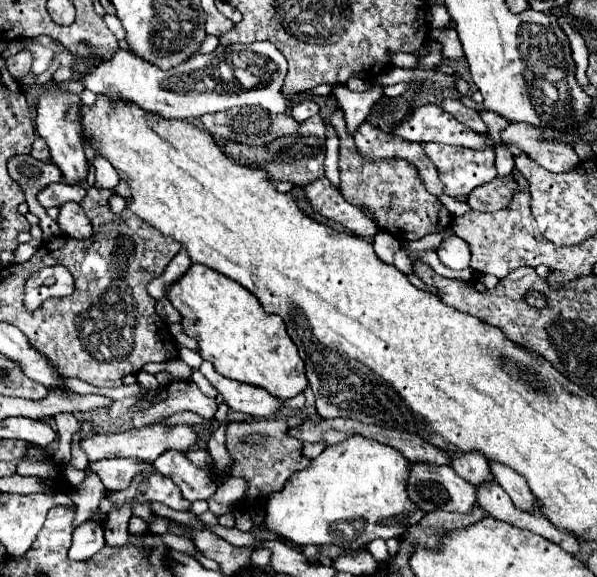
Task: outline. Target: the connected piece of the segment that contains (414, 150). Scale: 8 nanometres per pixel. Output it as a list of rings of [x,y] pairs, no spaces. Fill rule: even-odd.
[[[362,123],[354,135],[354,145],[366,163],[382,161],[382,159],[406,159],[406,161],[414,163],[426,189],[432,195],[442,193],[442,183],[438,179],[438,171],[436,171],[436,167],[432,167],[430,159],[424,155],[422,147],[418,143],[396,139],[396,137],[372,127],[370,123]]]

